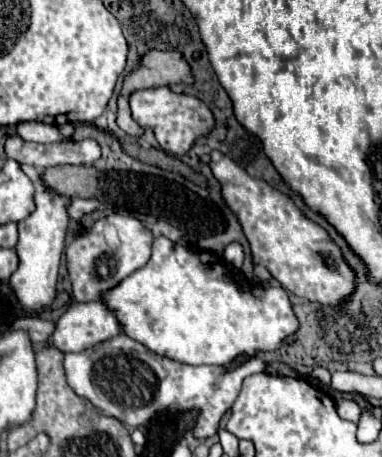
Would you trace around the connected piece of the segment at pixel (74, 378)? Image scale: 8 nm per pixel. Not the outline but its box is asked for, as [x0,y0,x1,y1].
[65,334,265,440]

